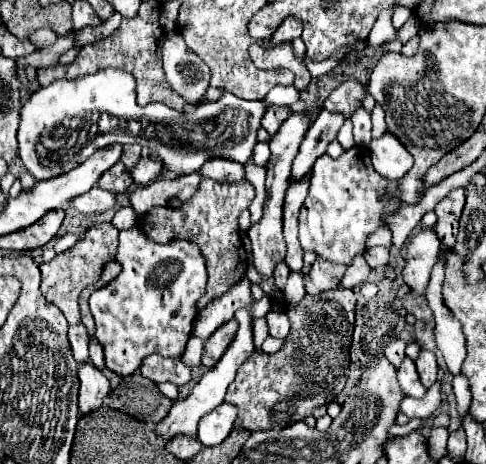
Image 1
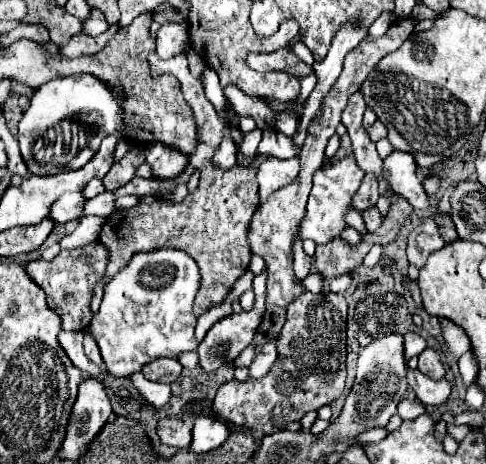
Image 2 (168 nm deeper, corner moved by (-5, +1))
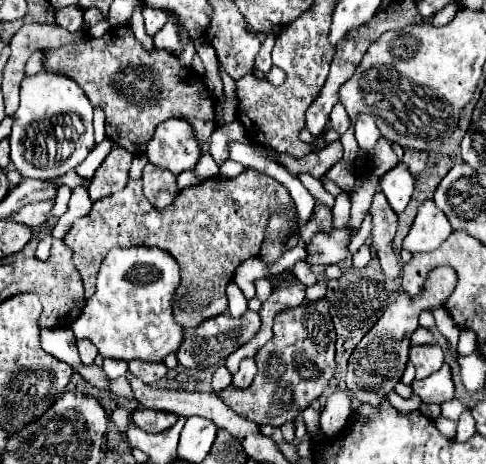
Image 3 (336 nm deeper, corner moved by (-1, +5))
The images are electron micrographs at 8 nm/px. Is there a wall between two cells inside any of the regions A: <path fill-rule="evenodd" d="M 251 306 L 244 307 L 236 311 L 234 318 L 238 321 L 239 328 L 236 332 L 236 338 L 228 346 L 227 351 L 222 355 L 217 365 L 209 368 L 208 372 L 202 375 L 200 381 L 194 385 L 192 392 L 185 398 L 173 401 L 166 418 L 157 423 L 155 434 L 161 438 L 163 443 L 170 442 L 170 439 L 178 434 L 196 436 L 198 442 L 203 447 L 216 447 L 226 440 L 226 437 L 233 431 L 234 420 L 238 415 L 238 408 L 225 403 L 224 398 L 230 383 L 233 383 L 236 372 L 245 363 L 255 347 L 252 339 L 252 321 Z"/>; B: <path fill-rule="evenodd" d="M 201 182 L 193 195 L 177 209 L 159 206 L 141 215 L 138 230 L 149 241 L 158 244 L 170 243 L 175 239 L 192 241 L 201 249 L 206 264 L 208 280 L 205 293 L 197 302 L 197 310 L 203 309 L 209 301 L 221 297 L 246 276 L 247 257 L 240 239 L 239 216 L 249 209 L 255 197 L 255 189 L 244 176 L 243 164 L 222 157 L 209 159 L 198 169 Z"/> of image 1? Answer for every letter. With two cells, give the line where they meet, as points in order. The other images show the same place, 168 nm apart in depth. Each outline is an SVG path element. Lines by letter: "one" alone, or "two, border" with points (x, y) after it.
A: two, border (223, 402), (207, 412), (197, 422), (196, 435)
B: two, border (244, 178), (228, 182), (212, 178), (201, 180)

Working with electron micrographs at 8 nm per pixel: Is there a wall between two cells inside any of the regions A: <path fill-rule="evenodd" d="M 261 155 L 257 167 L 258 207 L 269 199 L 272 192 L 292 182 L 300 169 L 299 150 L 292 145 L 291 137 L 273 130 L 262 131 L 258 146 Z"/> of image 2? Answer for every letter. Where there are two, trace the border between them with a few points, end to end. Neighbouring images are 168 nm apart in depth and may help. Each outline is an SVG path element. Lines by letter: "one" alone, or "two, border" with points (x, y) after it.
A: two, border (262, 156), (280, 157), (297, 157)

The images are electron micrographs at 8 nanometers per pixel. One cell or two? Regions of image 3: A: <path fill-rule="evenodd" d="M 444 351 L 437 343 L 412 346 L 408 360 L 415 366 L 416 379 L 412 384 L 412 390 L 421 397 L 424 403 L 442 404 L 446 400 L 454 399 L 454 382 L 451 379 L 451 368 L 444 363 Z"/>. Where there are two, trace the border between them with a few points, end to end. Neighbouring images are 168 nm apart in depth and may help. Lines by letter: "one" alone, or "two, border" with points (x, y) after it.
A: two, border (444, 363), (427, 376), (416, 379)

